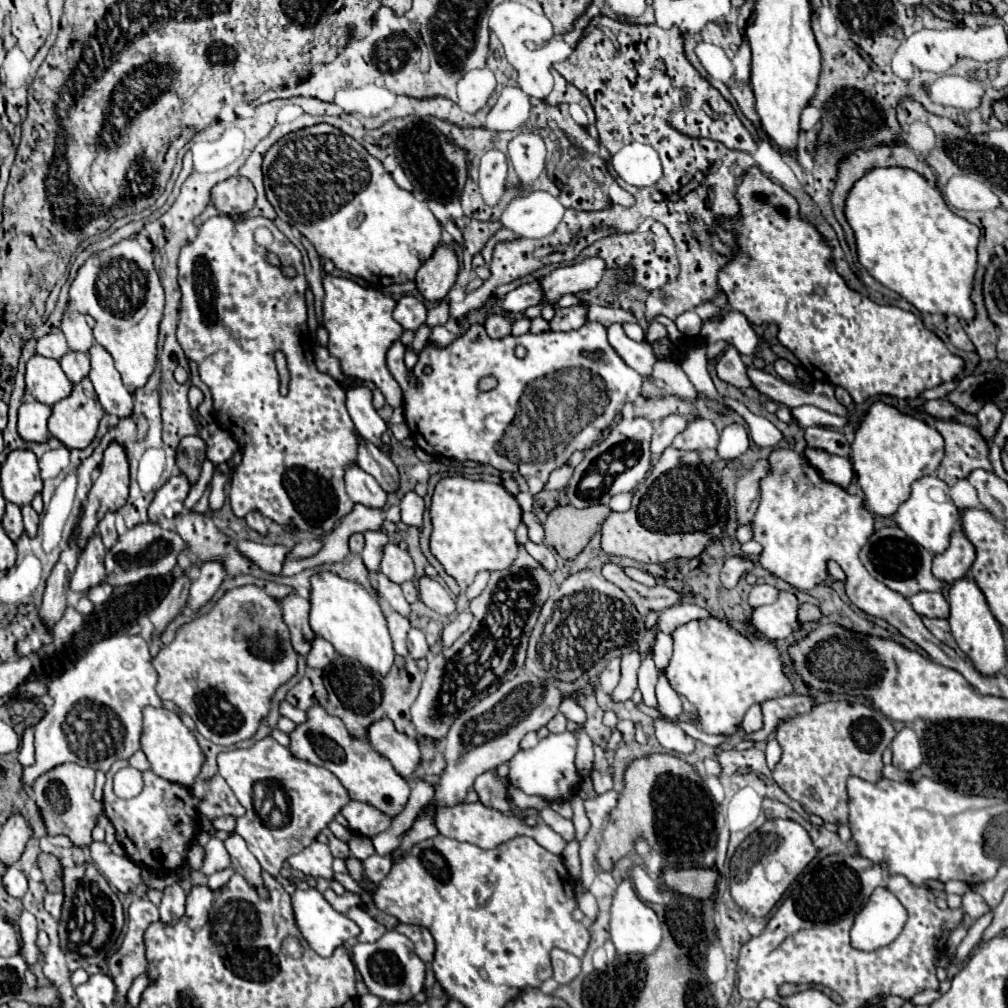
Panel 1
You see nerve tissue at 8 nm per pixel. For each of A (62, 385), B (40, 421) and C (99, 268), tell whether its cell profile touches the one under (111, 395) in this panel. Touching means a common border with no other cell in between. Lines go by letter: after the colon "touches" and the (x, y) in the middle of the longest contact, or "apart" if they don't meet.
A: apart
B: apart
C: touches (115, 365)

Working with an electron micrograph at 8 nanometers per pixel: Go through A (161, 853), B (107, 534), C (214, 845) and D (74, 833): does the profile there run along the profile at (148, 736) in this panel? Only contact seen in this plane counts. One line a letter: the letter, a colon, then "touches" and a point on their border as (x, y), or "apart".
A: touches (168, 779)
B: apart
C: apart
D: apart

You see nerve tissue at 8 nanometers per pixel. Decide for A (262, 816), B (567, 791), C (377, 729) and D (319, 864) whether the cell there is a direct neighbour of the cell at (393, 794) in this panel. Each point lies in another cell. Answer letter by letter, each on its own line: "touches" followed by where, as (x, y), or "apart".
A: touches (321, 767)
B: apart
C: touches (387, 759)
D: apart

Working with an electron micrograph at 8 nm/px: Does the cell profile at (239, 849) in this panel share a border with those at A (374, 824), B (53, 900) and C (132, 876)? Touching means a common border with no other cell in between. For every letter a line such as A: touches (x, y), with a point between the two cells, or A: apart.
A: apart
B: apart
C: apart

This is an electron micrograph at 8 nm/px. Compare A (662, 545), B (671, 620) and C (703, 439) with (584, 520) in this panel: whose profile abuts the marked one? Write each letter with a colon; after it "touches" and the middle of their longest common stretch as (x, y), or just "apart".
A: touches (603, 521)
B: apart
C: apart

